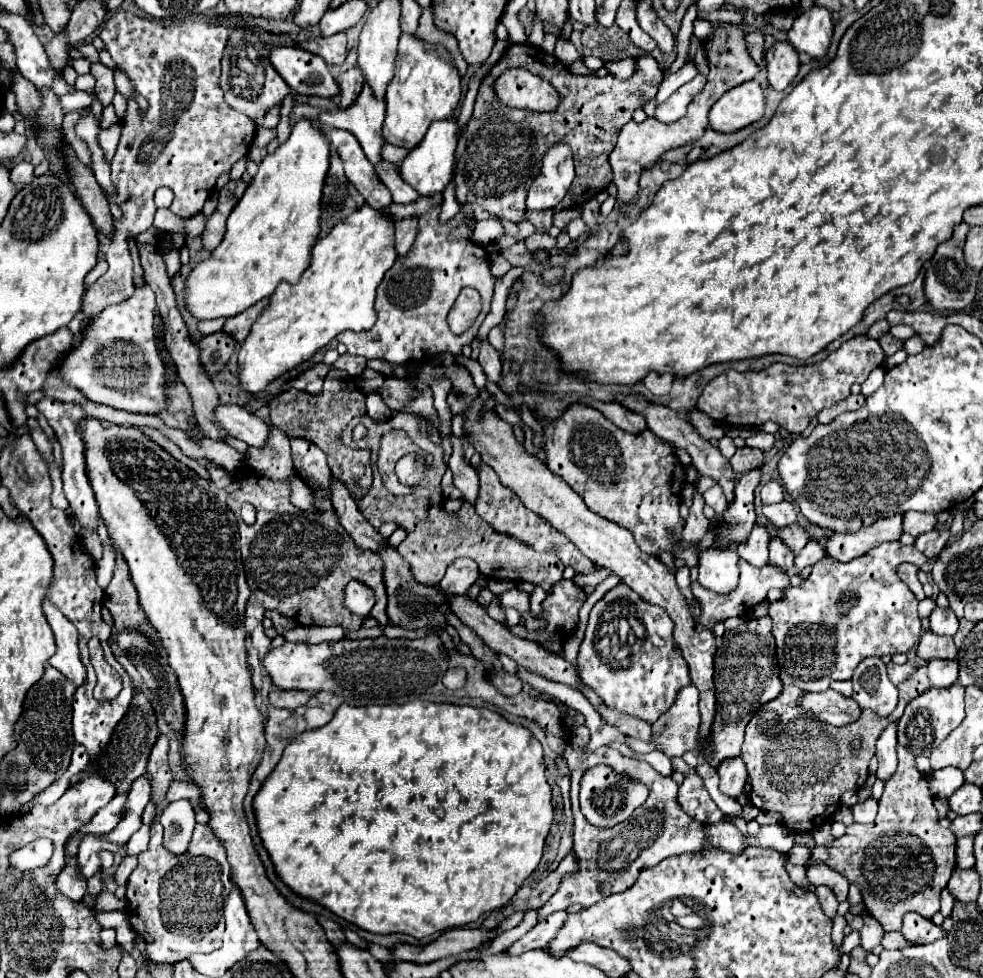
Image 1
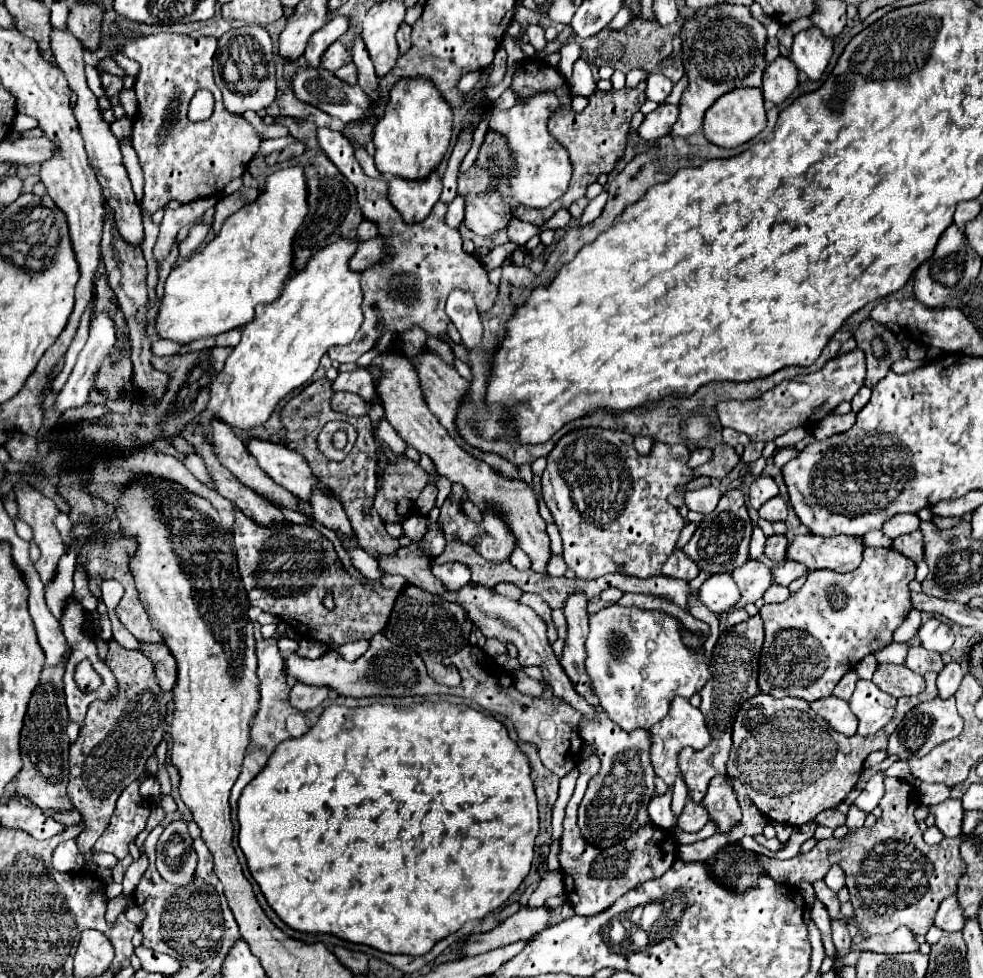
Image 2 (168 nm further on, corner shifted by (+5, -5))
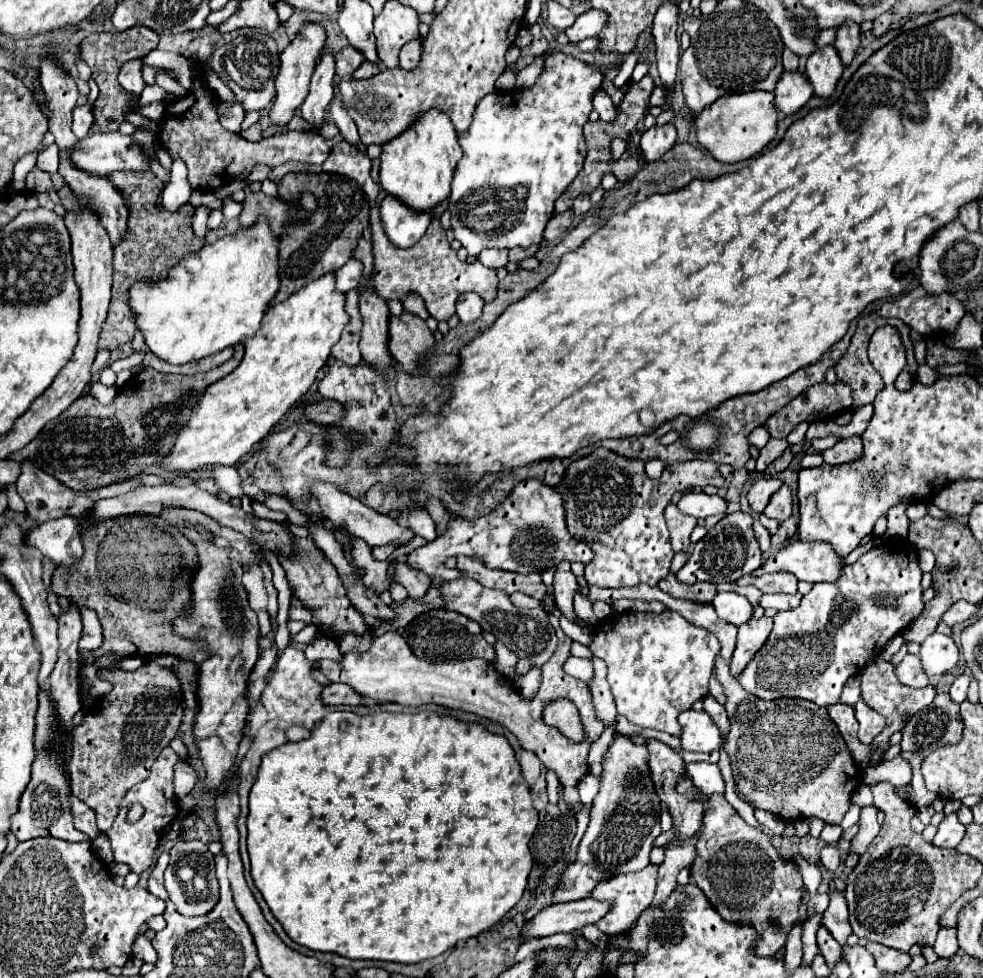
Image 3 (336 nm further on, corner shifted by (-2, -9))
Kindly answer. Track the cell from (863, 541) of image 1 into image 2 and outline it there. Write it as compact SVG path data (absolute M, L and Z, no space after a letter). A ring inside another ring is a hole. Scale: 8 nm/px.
M797 535L787 549L787 559L805 563L809 571L833 569L849 573L863 561L863 549L863 537L857 535Z

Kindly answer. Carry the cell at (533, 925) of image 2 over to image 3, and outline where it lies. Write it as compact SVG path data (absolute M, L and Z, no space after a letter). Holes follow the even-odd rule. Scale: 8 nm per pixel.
M592 897L572 903L548 905L524 925L522 937L548 937L554 933L578 931L586 925L598 923L606 911L610 911L610 903L602 903Z

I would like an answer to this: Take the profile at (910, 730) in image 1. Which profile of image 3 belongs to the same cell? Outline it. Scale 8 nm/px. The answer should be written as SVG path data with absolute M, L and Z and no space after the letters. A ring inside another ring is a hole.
M938 691L930 707L918 711L908 725L902 729L902 751L930 751L958 743L962 737L960 707L950 699L948 693Z

